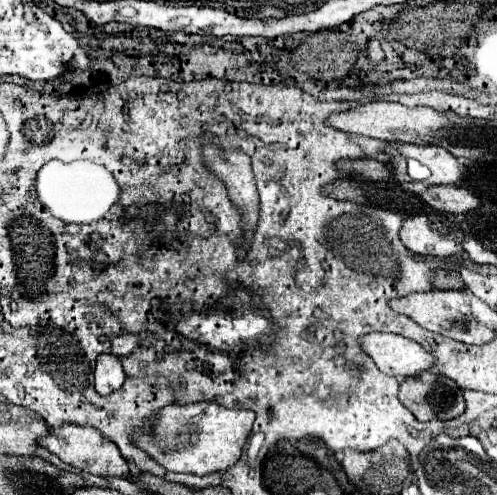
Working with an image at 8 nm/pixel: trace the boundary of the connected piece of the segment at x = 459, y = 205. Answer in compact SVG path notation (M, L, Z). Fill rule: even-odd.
M432 186L422 194L422 198L434 210L452 214L466 214L480 206L480 200L462 186Z

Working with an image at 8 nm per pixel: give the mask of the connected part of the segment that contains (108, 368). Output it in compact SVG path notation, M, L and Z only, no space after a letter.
M102 354L96 360L96 370L94 370L94 378L96 378L96 392L100 396L108 396L116 390L122 388L126 374L120 366L120 360L112 354Z

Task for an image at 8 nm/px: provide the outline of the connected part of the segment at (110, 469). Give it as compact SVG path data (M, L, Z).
M64 426L60 430L50 430L46 438L40 440L40 446L48 448L52 454L56 454L62 462L74 466L76 470L96 474L102 478L132 478L128 462L122 458L120 450L112 446L106 438L100 438L98 430L90 430L86 426Z

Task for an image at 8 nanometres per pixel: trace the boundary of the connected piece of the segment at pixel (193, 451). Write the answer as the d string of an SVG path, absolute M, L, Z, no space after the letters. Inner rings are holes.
M208 404L206 410L190 424L190 434L194 436L192 442L180 444L178 448L172 450L160 450L152 442L148 442L146 434L132 432L132 442L136 448L144 450L150 458L154 458L160 466L164 466L168 472L184 472L184 474L194 474L194 476L206 476L212 472L222 472L236 464L236 460L242 454L242 448L246 444L246 438L252 430L254 422L254 412L252 410L228 410L218 404Z

